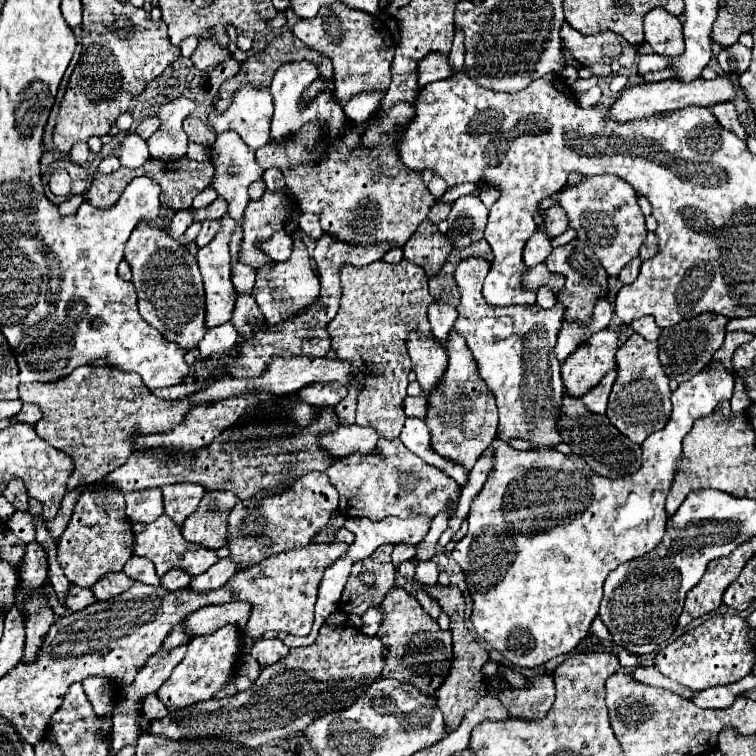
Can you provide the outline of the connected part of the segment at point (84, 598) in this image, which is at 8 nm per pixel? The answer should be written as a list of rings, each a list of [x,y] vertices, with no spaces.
[[[70,586],[68,594],[66,594],[66,600],[64,600],[64,606],[66,606],[68,610],[76,612],[76,610],[82,610],[82,608],[94,604],[94,602],[96,602],[96,598],[94,598],[94,594],[92,594],[90,588]]]

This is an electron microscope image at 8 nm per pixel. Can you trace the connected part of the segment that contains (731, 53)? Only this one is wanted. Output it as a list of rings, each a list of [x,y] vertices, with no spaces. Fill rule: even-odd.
[[[738,42],[730,48],[724,48],[718,54],[718,62],[726,74],[740,74],[750,64],[750,56],[752,56],[752,52]]]

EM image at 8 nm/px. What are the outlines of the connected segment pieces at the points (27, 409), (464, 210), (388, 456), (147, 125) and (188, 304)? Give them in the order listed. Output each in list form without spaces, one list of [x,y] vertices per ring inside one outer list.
[[[24,404],[24,408],[20,410],[20,414],[14,416],[16,422],[24,422],[24,424],[36,424],[42,418],[42,412],[38,406],[32,404]]]
[[[474,194],[460,196],[452,204],[452,210],[448,214],[450,230],[446,232],[446,236],[450,238],[454,248],[458,250],[468,248],[472,242],[478,242],[484,236],[486,220],[488,220],[488,210],[478,196]]]
[[[380,438],[376,448],[368,454],[350,454],[344,458],[338,458],[328,470],[326,470],[330,482],[340,492],[340,514],[344,518],[370,518],[370,520],[384,520],[386,516],[398,516],[398,518],[414,518],[414,516],[426,516],[434,518],[440,512],[450,512],[454,516],[460,496],[460,486],[454,478],[438,470],[436,466],[426,464],[420,456],[410,452],[398,438],[386,440]]]
[[[152,116],[152,118],[146,118],[146,120],[136,128],[136,132],[138,132],[142,138],[150,138],[158,128],[160,128],[160,118],[158,118],[158,116]]]
[[[140,224],[126,242],[124,258],[132,268],[140,316],[166,340],[176,342],[184,350],[194,350],[206,334],[204,286],[196,262],[196,248],[178,244],[178,240],[172,240],[156,226]]]

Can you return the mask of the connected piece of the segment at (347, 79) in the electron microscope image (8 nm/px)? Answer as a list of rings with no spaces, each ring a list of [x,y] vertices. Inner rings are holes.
[[[332,4],[310,20],[298,20],[292,26],[292,34],[318,54],[326,54],[332,60],[336,80],[334,98],[338,98],[340,106],[346,106],[354,94],[362,94],[366,90],[386,90],[390,86],[394,40],[380,18],[342,4]]]

